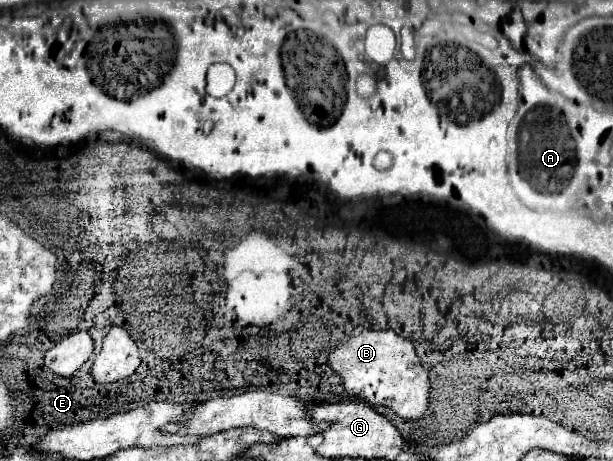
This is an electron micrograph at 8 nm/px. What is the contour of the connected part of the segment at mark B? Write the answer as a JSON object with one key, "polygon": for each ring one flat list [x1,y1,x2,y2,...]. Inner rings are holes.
{"polygon":[[358,326,346,342,330,352,328,362,334,372,344,378,348,392,366,398,372,406,388,406,406,420,418,420,428,410,428,372,424,370,414,344,394,330,370,330]]}

